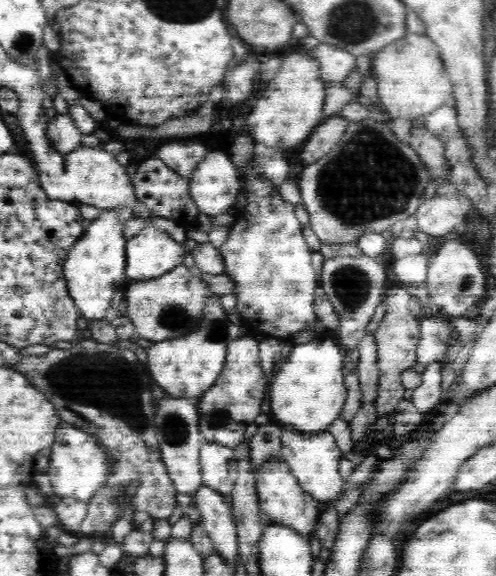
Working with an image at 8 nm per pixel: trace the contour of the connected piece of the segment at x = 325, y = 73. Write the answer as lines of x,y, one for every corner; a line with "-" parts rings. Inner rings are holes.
328,44
308,48
307,56
317,62
317,74
320,75
321,82
326,84
342,84
351,70
356,68
356,57
353,54

